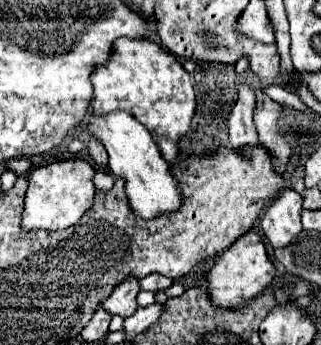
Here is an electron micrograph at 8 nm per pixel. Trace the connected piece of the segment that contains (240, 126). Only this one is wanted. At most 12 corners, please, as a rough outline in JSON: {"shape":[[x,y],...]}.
{"shape":[[237,88],[229,118],[231,146],[257,142],[255,92]]}

